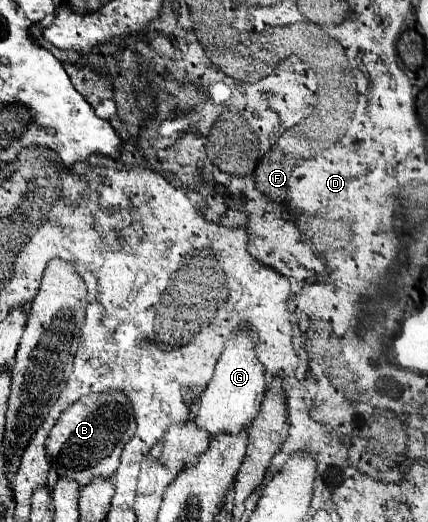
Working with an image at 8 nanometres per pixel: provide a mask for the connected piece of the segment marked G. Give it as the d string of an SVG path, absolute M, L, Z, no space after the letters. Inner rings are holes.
M243 329L243 333L239 333L235 339L231 339L217 361L211 383L201 395L199 409L195 411L193 423L199 429L207 431L211 439L217 439L219 435L239 435L259 415L259 407L267 387L265 387L263 365L255 359L255 353L253 353L255 341L257 341L255 333L247 329Z

